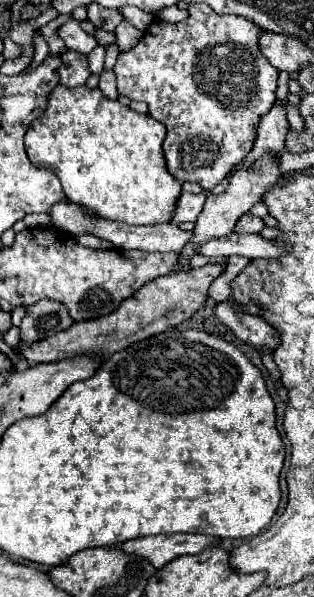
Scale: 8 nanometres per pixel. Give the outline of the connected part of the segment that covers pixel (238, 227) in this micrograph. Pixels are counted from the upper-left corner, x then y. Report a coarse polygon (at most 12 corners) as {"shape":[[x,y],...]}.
{"shape":[[243,214],[235,232],[261,232],[265,228],[263,220],[253,214]]}

